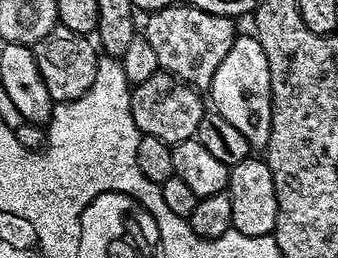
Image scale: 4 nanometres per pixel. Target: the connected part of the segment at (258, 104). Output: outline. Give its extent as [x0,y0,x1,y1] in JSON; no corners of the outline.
[211,35,272,149]

